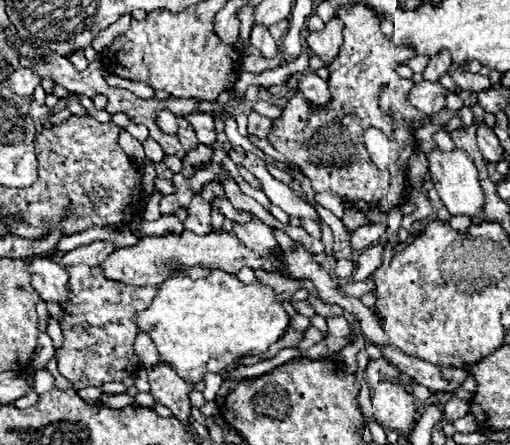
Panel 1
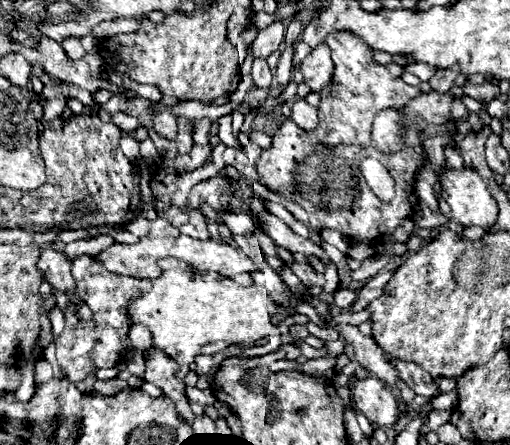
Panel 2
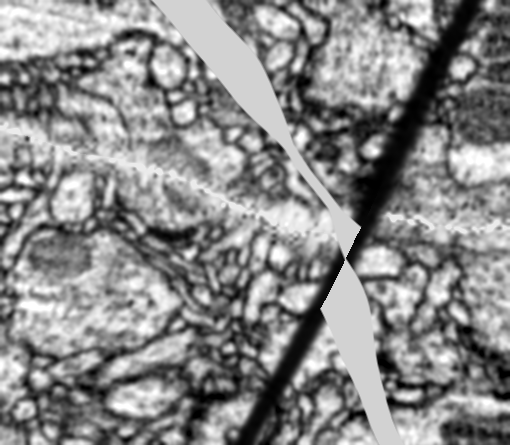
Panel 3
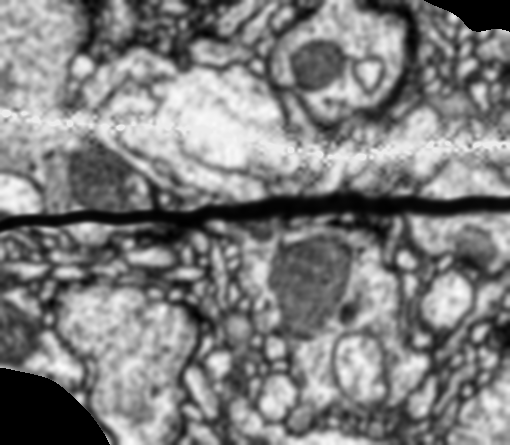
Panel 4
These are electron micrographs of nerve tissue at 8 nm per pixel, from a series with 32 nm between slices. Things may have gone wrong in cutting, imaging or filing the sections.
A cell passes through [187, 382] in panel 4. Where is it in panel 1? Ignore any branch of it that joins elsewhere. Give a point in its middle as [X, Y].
[278, 7]

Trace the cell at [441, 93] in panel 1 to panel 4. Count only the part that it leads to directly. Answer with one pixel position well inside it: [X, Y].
[358, 366]

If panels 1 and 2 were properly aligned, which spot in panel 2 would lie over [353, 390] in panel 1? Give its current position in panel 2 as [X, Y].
[341, 407]

